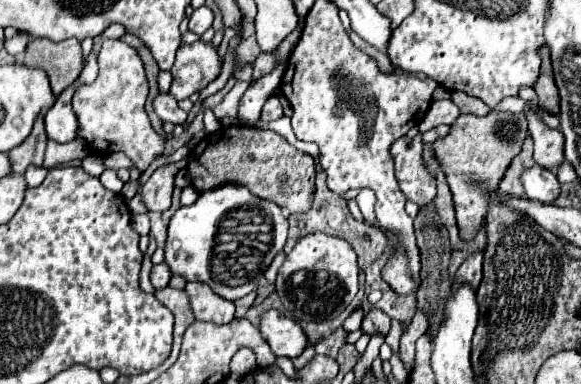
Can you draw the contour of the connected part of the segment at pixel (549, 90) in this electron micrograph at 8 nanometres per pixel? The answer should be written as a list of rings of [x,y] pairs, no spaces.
[[[547,46],[539,48],[539,56],[541,56],[541,72],[539,72],[539,78],[537,78],[533,88],[539,96],[539,106],[547,112],[557,114],[559,112],[559,92],[557,92],[555,82],[551,80],[553,70],[551,70],[551,60],[549,60]]]

